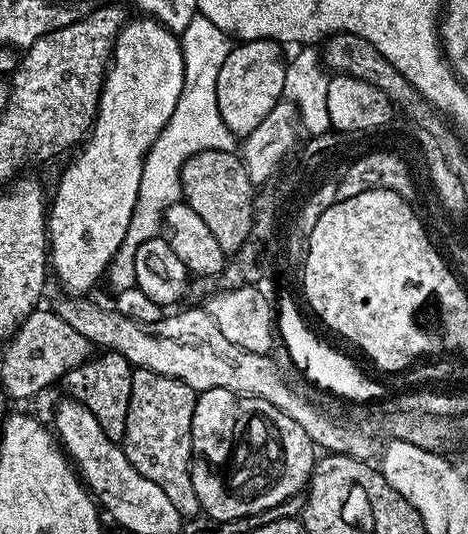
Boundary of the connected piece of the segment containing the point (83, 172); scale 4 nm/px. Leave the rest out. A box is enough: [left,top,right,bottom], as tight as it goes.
[47,17,185,297]

